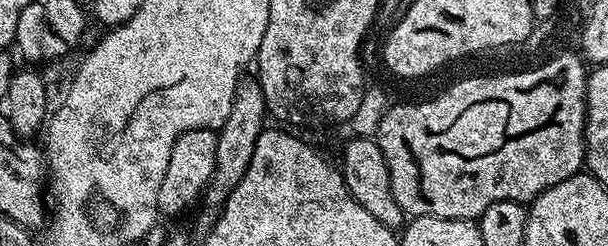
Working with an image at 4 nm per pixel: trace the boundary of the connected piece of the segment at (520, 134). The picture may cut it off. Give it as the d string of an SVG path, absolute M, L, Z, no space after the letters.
M556 56L541 68L508 72L505 76L468 76L450 85L441 96L421 104L393 103L374 139L386 158L390 186L400 209L412 218L437 216L475 221L494 202L530 202L550 186L577 175L585 167L586 64L576 56Z

